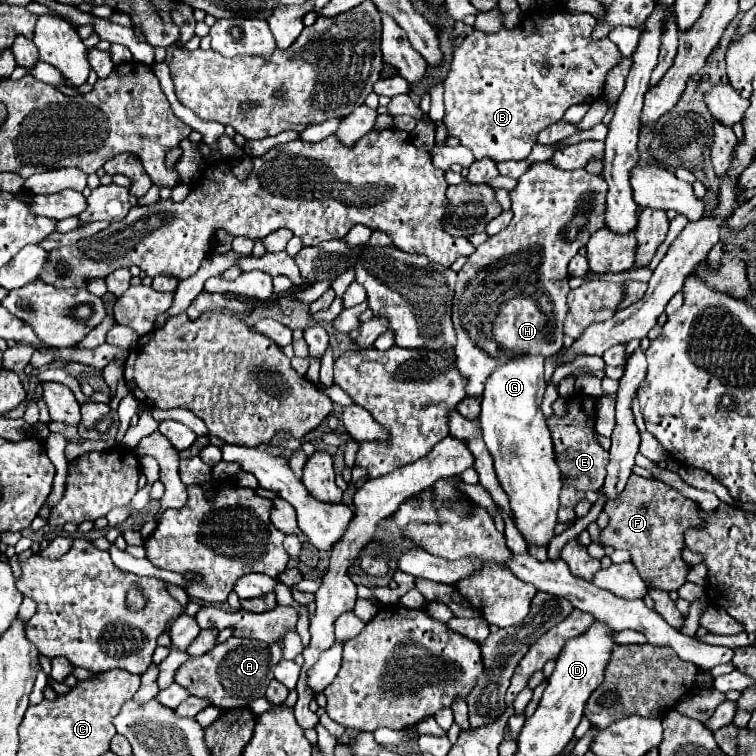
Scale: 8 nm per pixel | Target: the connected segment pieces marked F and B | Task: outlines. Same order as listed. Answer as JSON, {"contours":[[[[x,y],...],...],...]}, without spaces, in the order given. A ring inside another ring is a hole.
{"contours":[[[[632,474],[618,500],[610,500],[604,512],[610,516],[610,522],[600,532],[600,542],[604,546],[628,550],[632,554],[632,564],[646,580],[648,588],[672,592],[686,582],[688,564],[680,558],[680,550],[684,548],[684,530],[702,524],[696,502],[684,498],[660,480]]],[[[538,8],[528,12],[524,20],[508,30],[486,34],[474,30],[454,52],[448,76],[444,78],[444,124],[450,136],[456,136],[462,146],[474,152],[476,160],[490,158],[496,164],[506,160],[526,160],[538,142],[538,132],[560,122],[566,108],[572,104],[592,104],[604,92],[606,74],[620,64],[622,54],[610,38],[594,40],[592,32],[596,18],[592,14],[572,14],[556,8],[542,14]]]]}

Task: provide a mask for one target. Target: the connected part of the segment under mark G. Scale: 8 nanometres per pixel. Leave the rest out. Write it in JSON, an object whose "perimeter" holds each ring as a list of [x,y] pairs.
{"perimeter":[[[524,356],[496,368],[484,388],[480,426],[502,490],[510,500],[514,526],[530,544],[550,544],[560,508],[560,468],[556,462],[552,436],[540,410],[544,380],[544,358]]]}

